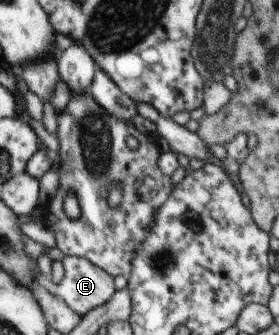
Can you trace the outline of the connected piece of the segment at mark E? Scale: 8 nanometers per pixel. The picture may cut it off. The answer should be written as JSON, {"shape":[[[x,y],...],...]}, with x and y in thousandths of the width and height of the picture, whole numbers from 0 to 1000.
{"shape":[[[229,764],[219,779],[233,815],[215,848],[190,845],[179,827],[140,812],[133,779],[122,773],[115,794],[122,803],[129,797],[129,809],[122,809],[125,836],[172,872],[215,884],[251,913],[251,922],[290,949],[319,928],[373,910],[409,881],[416,869],[416,860],[409,860],[409,830],[380,806],[280,764]]]}

